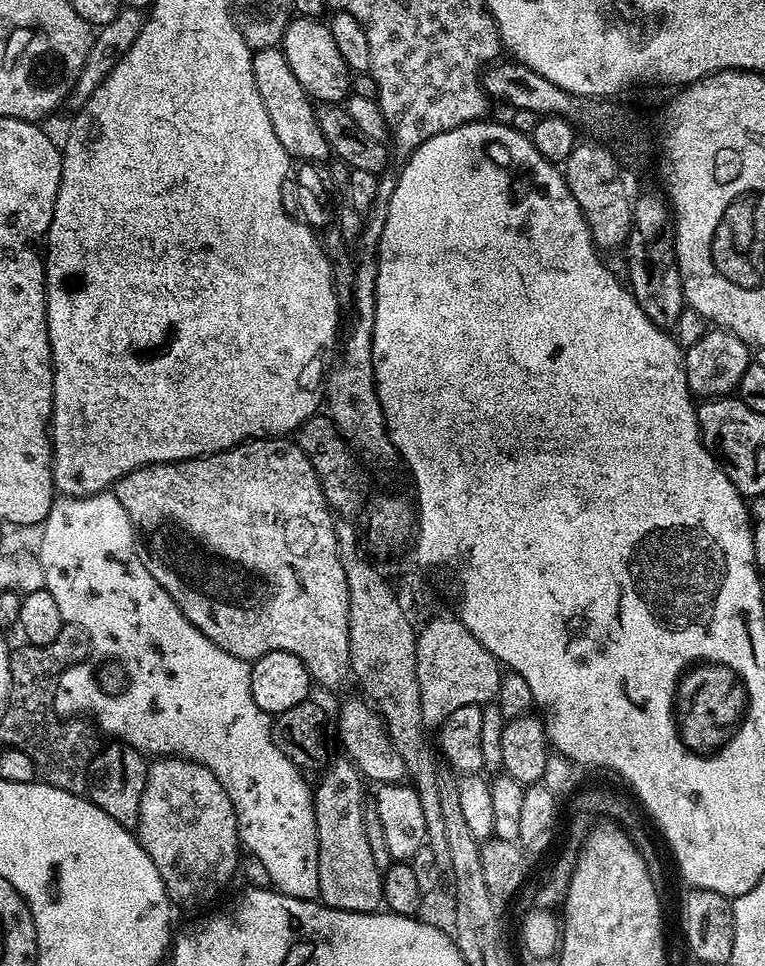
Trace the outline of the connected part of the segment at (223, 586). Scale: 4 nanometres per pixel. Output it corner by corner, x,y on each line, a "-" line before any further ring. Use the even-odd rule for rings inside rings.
252,438
243,444
237,444
234,448
228,448
224,452
213,452
210,456
202,456
198,460
175,460
172,464
148,464
144,468
135,468
133,472
128,472
121,480
117,480
114,485
114,494
118,498
118,502
122,502
122,506
126,510
126,514
130,518
132,527
144,532
148,536
153,536
158,543
164,548
169,548
176,555
176,564
180,568
185,568
184,573
180,573
172,564
163,564
156,556
150,554
144,556
144,565
150,570
150,574
159,582
166,590
166,594
170,594
170,598
175,604
179,604
184,617
196,627
202,635
210,638
210,642
214,642
222,650
226,650
230,654
234,654
238,658
249,662
255,662
260,656
265,656
271,652
289,652
299,658
306,666
308,675
312,677
317,685
321,684
324,688
336,688
344,679
349,679
350,669
348,660
348,590
346,582
346,574
343,573
342,563
340,563
338,554
335,552
335,526
333,524
333,513
330,511
329,505
324,499
324,492
320,489
318,478
314,474
314,466
310,466
310,462
306,458
306,454
302,454
302,450
291,439
288,438

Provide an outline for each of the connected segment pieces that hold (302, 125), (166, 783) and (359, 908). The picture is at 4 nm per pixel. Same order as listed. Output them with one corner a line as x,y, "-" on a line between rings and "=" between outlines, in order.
279,47
253,51
252,69
258,94
262,94
262,106
266,106
266,114
270,114
270,126
274,126
278,142
282,142
291,159
296,162
321,162
329,159
328,143
326,138
322,138
322,126
318,126
316,121
314,101
302,82
294,78
294,70
290,70
290,62
286,62
=
179,756
156,758
149,763
146,786
142,790
142,806
134,829
140,845
146,850
150,862
158,870
164,889
173,905
196,908
212,900
236,876
242,855
240,825
232,809
230,798
222,784
201,764
=
347,758
333,759
323,769
320,785
315,785
312,805
318,838
319,903
325,908
347,912
375,912
384,898
382,871
374,866
364,825
365,781

